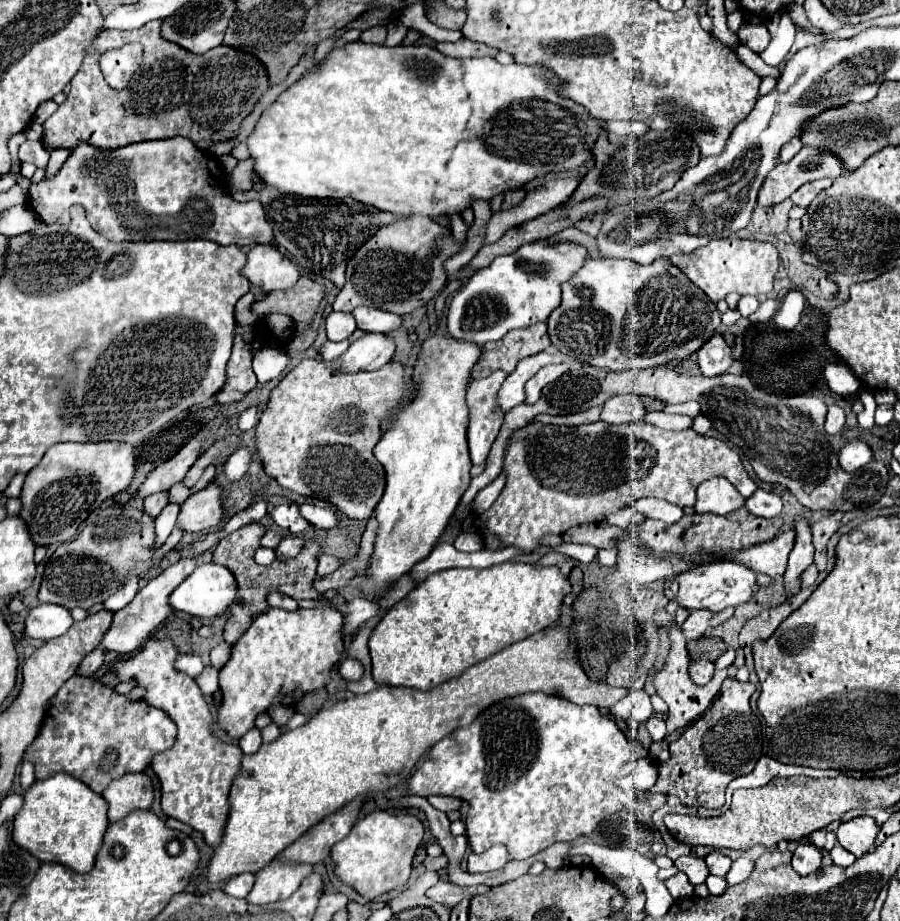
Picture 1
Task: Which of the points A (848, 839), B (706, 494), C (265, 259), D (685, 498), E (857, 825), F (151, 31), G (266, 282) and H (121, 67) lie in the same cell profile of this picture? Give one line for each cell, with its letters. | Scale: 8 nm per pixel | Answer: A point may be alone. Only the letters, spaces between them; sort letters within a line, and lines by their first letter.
A E
B
C G
D
F
H

